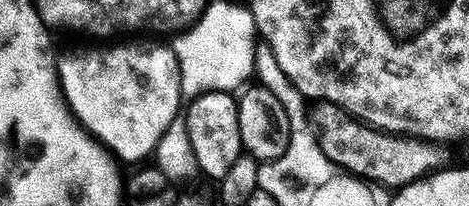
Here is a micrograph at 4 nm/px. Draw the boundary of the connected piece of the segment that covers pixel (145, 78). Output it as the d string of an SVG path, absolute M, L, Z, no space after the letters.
M169 43L114 44L111 48L94 48L79 56L61 57L58 60L58 81L62 83L67 106L83 128L122 162L149 157L172 120L180 116L178 107L184 104L180 90L180 66Z

